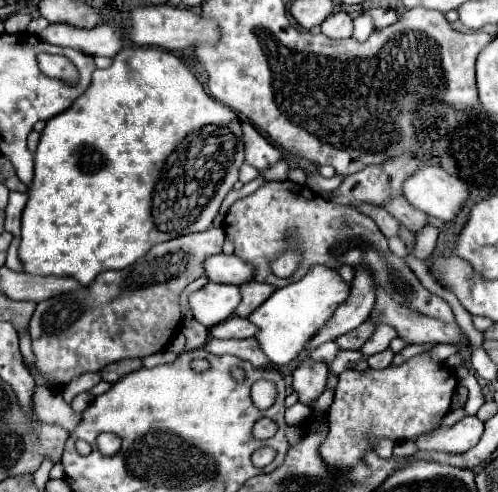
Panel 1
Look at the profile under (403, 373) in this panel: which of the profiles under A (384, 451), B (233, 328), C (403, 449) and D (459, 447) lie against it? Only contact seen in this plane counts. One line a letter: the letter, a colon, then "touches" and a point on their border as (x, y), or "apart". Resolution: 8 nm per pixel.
A: touches (380, 439)
B: apart
C: touches (404, 439)
D: touches (427, 433)

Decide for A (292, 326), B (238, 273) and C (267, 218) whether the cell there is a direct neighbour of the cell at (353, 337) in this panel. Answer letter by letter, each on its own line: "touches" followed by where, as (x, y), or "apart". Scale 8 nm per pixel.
A: apart
B: apart
C: touches (373, 320)

